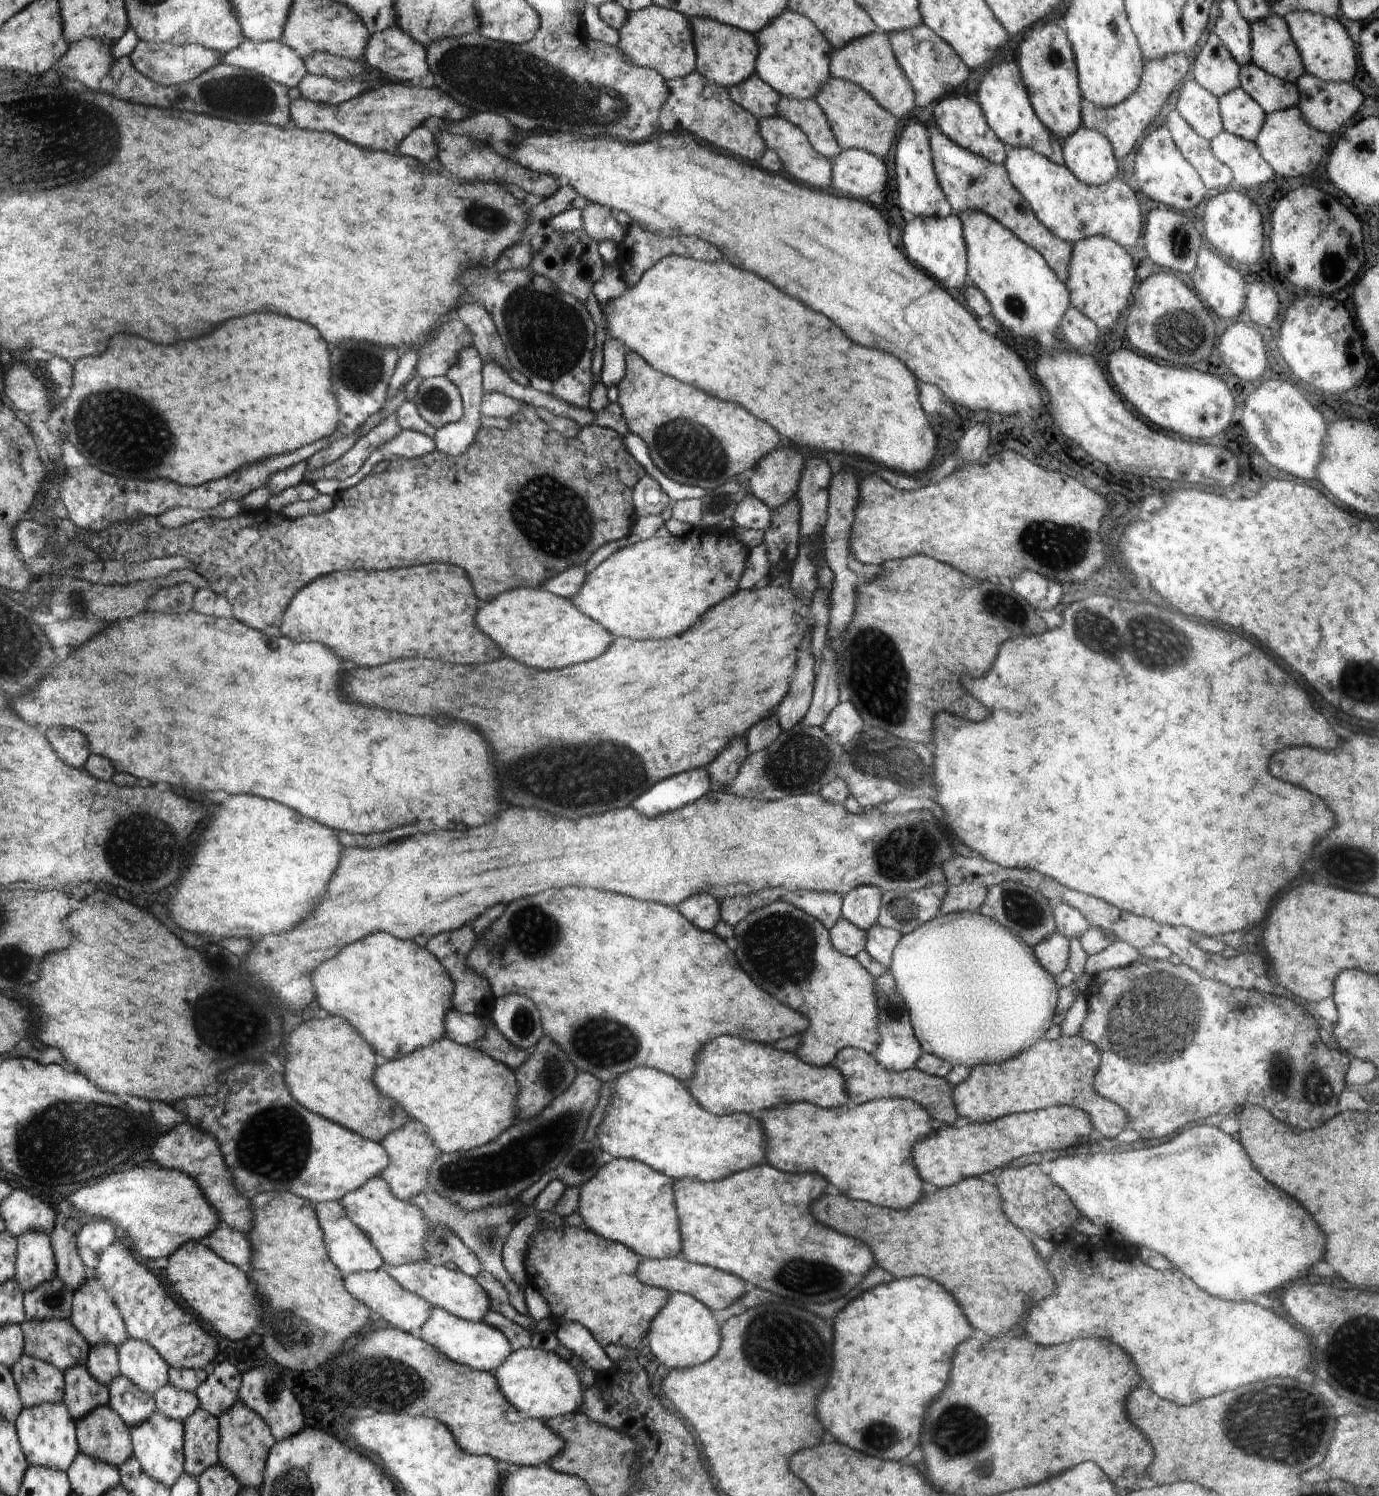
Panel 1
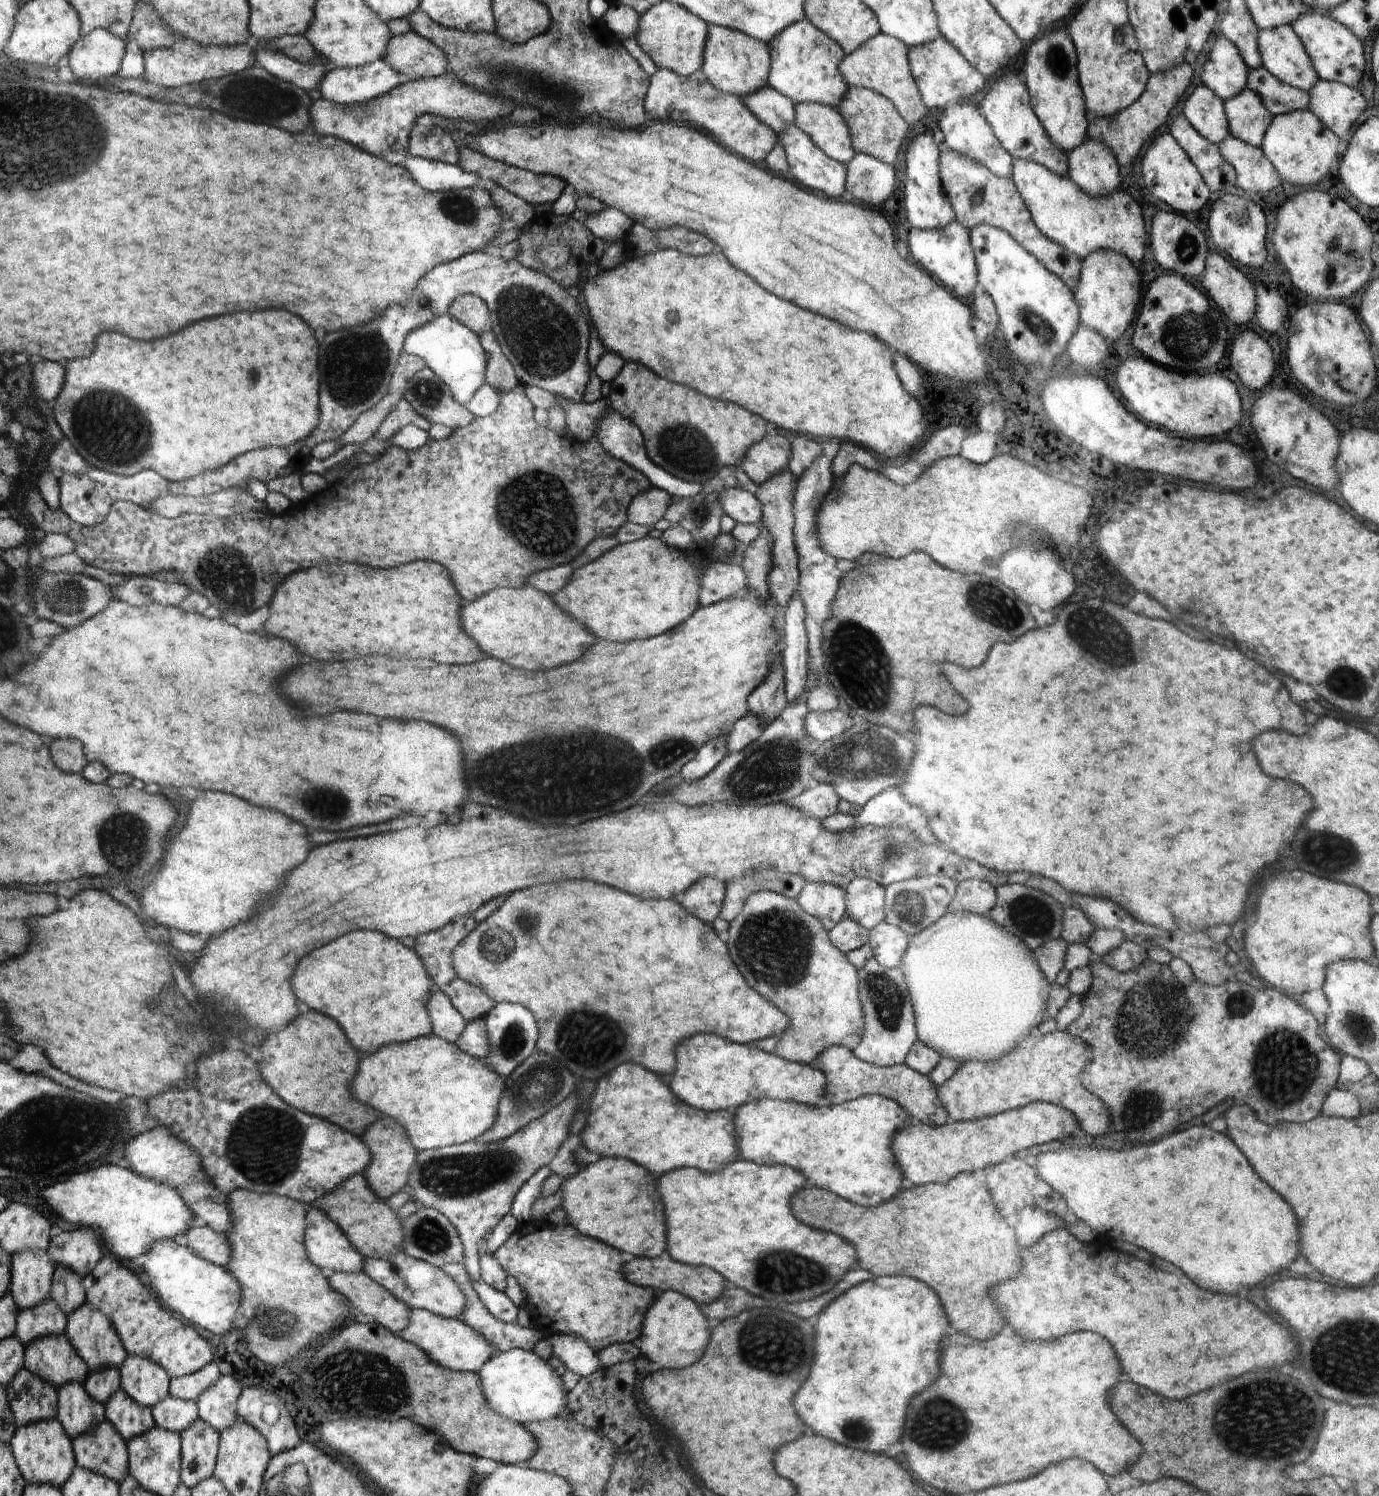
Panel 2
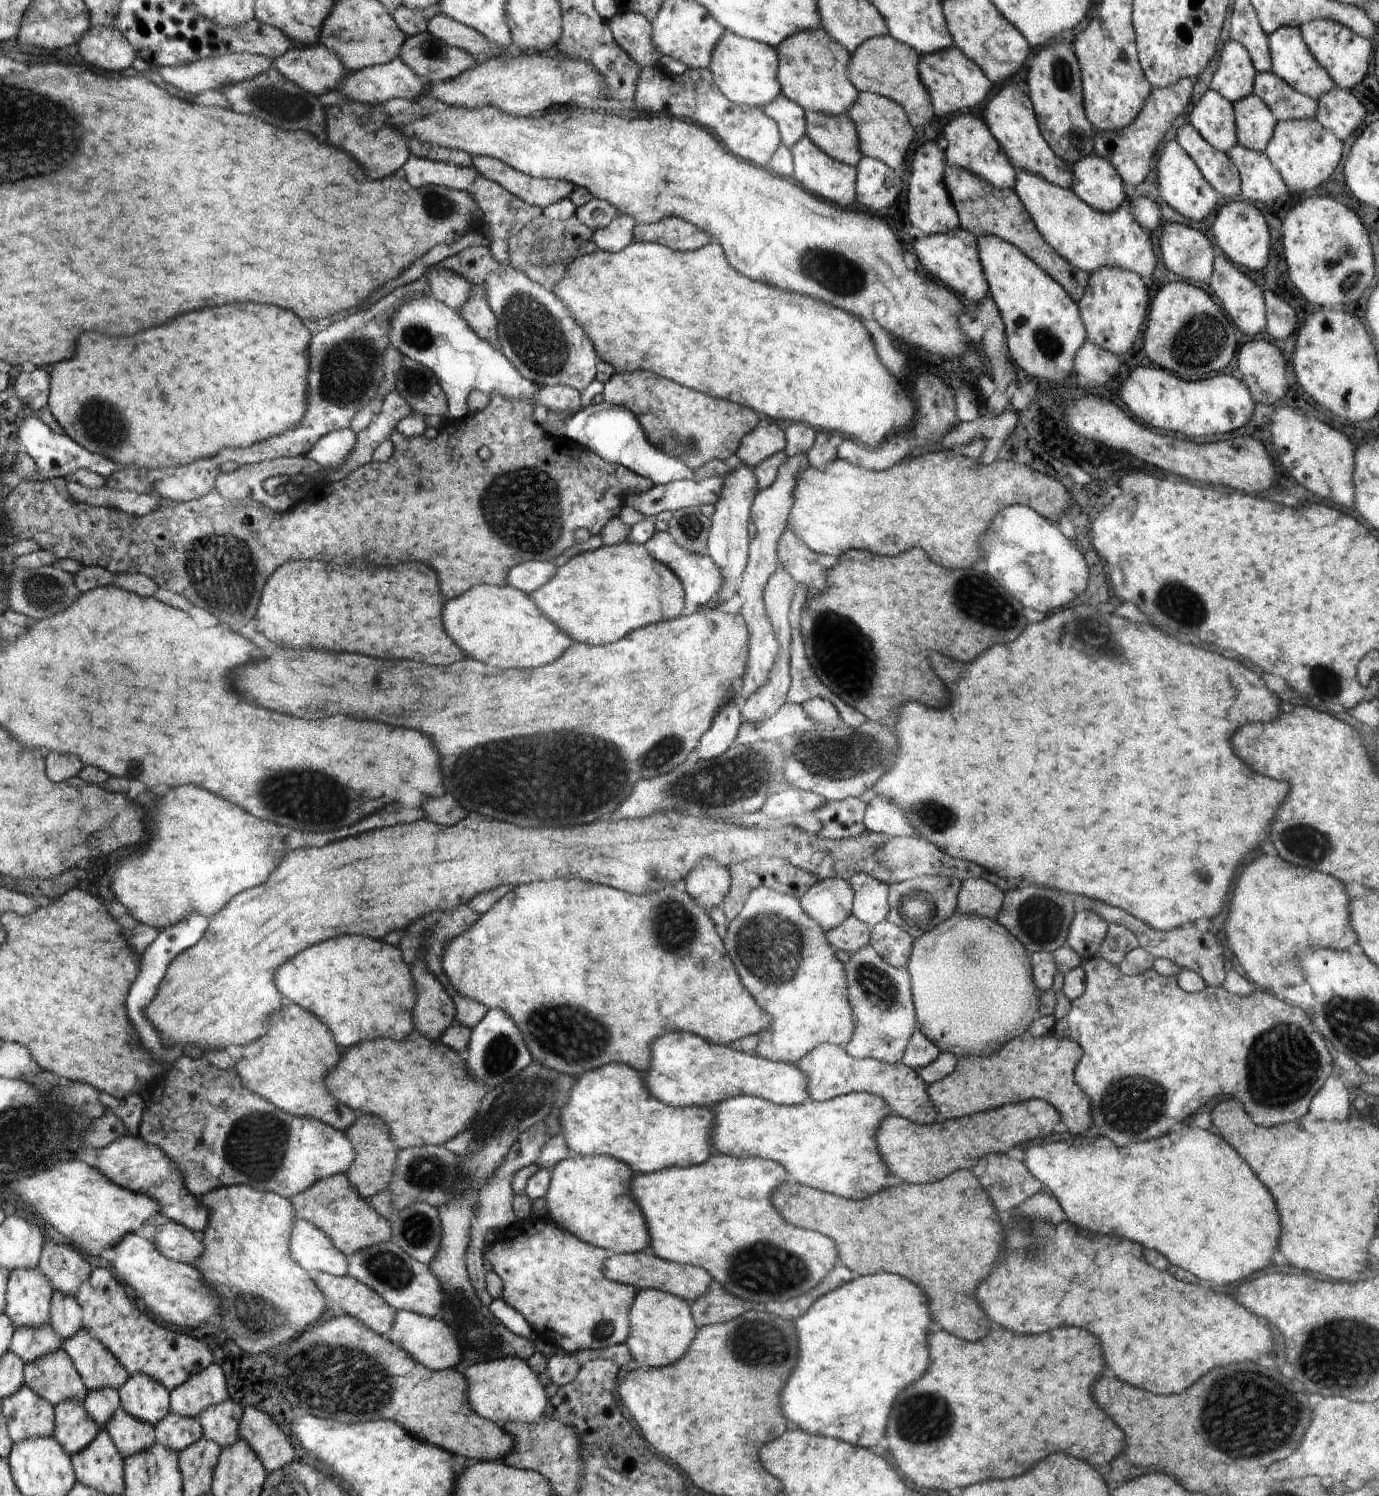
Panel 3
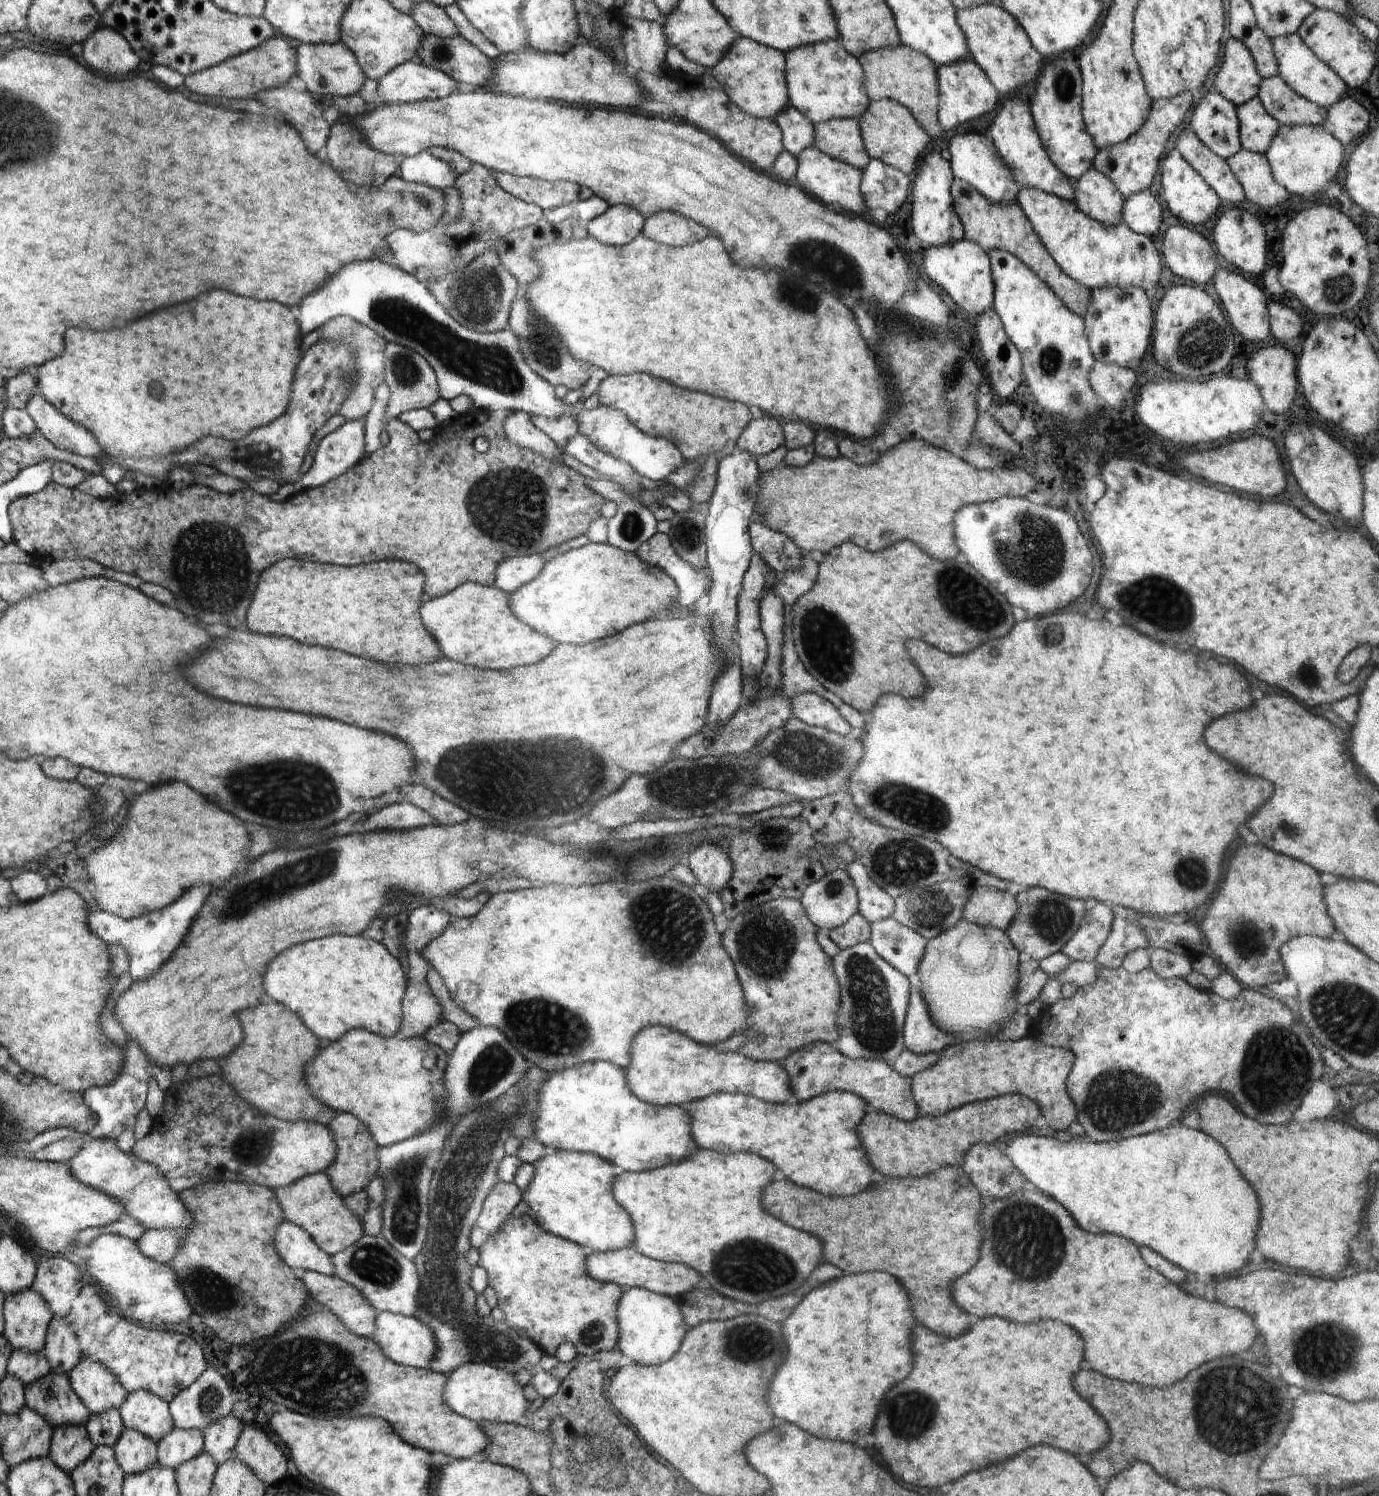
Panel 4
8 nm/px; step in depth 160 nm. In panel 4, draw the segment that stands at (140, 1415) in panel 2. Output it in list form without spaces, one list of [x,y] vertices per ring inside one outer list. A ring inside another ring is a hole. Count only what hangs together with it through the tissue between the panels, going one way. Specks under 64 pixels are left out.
[[[134,1429],[122,1431],[121,1438],[113,1448],[118,1464],[127,1476],[145,1471],[157,1462],[157,1442]]]

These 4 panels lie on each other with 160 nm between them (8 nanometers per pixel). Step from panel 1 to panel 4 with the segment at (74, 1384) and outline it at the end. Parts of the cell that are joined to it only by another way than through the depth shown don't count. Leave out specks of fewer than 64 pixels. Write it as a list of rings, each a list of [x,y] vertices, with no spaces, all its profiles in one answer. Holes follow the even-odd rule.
[[[85,1425],[58,1426],[53,1427],[52,1450],[48,1455],[72,1475],[73,1470],[92,1454],[94,1447]]]

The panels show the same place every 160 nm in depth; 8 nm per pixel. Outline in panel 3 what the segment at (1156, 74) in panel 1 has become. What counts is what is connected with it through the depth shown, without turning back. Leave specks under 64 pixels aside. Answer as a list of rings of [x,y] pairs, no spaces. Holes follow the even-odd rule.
[[[1183,78],[1170,86],[1151,89],[1142,110],[1130,124],[1115,131],[1096,132],[1094,137],[1095,153],[1110,161],[1123,180],[1124,186],[1136,187],[1146,178],[1148,171],[1152,168],[1150,162],[1152,162],[1158,144],[1172,126],[1172,122],[1190,102],[1192,88],[1194,88],[1193,80]]]

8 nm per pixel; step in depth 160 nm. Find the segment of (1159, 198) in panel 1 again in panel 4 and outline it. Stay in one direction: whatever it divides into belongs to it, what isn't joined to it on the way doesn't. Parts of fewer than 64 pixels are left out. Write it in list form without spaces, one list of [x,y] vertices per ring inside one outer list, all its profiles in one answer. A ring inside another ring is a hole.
[[[1174,147],[1164,159],[1161,185],[1162,193],[1160,199],[1164,199],[1170,212],[1186,222],[1186,224],[1204,224],[1208,222],[1210,216],[1218,210],[1220,206],[1220,197],[1217,192],[1186,162],[1186,159]]]

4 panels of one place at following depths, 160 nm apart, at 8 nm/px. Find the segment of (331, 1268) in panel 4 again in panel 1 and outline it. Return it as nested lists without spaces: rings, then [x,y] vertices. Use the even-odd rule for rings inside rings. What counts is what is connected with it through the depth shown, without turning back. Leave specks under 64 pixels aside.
[[[339,1201],[320,1203],[314,1206],[319,1224],[323,1230],[325,1247],[331,1261],[339,1268],[344,1276],[350,1273],[377,1271],[384,1266],[383,1256],[377,1246],[354,1221],[347,1215],[347,1210]]]

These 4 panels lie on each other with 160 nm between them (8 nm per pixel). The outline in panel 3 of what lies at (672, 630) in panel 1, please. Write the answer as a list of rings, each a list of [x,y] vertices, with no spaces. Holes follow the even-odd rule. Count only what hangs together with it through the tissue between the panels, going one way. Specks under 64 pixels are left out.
[[[628,541],[619,545],[603,545],[595,551],[578,554],[564,566],[557,567],[557,574],[556,580],[550,580],[530,596],[538,600],[538,606],[546,616],[550,616],[550,620],[558,620],[558,624],[562,624],[562,628],[566,628],[566,632],[570,632],[578,642],[612,644],[636,628],[678,618],[684,610],[685,590],[676,573],[638,543]]]

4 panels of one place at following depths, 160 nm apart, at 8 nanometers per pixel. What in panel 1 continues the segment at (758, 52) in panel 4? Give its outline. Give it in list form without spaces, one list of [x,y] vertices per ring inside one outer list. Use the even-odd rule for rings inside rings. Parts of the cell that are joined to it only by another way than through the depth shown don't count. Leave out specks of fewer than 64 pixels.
[[[711,17],[692,19],[693,39],[696,41],[697,68],[710,84],[729,89],[744,82],[755,72],[758,45],[755,36],[748,31],[722,24]]]

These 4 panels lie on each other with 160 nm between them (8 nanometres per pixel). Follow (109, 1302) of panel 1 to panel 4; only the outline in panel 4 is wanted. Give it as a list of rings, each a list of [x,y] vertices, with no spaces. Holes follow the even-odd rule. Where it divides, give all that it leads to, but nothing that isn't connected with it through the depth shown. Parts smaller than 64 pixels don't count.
[[[81,1356],[68,1376],[75,1392],[94,1415],[113,1408],[120,1410],[130,1393],[110,1368],[90,1357]]]

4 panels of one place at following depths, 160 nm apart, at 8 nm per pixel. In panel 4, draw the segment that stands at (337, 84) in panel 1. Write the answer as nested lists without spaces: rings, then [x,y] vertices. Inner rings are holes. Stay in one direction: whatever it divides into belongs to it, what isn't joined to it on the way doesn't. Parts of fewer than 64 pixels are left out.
[[[416,60],[405,61],[394,67],[388,75],[384,75],[378,82],[377,92],[374,95],[376,100],[384,104],[416,103],[423,100],[438,100],[445,96],[452,95],[458,83],[452,76],[446,73],[426,67]]]

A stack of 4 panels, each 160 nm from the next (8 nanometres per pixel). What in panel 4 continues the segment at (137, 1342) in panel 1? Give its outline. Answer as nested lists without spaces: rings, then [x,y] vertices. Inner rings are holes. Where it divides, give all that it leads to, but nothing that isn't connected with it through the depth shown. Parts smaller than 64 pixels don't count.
[[[138,1389],[121,1404],[121,1419],[126,1429],[134,1429],[156,1442],[176,1426],[169,1403],[156,1393]]]

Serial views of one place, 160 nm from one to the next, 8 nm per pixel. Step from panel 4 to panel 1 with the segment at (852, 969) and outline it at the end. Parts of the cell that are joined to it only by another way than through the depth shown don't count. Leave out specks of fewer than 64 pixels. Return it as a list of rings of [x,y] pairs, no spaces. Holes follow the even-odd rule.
[[[890,971],[874,979],[874,990],[877,992],[877,1025],[881,1034],[881,1040],[873,1055],[888,1070],[902,1072],[906,1069],[912,1069],[924,1052],[914,1034],[906,1005],[899,995],[894,977]]]

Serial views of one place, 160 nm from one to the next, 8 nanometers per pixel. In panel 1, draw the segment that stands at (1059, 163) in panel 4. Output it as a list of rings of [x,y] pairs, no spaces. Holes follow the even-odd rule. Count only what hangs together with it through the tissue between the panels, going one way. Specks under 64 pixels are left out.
[[[1044,22],[1042,26],[1030,28],[1019,46],[1016,64],[1032,108],[1042,124],[1062,141],[1083,124],[1077,66],[1066,32],[1054,22]]]

